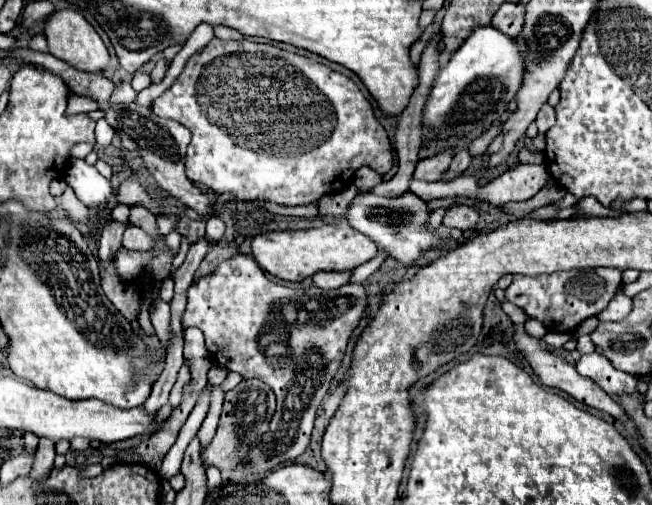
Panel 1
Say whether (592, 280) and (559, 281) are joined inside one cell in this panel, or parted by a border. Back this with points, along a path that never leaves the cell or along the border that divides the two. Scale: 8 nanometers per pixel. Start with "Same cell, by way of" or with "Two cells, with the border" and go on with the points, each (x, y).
Same cell, by way of (575, 280)

